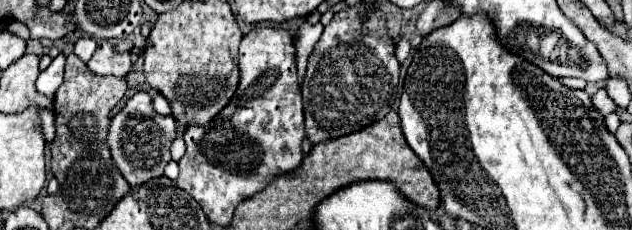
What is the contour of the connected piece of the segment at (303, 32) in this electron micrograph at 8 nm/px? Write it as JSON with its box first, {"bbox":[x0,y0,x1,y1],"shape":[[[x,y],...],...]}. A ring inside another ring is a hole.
{"bbox":[295,23,323,89],"shape":[[[317,23],[315,27],[305,27],[299,25],[297,29],[297,39],[295,39],[295,49],[297,49],[297,75],[299,75],[299,89],[301,89],[301,83],[305,79],[305,67],[307,67],[307,59],[313,51],[313,45],[319,41],[323,33],[323,27],[321,23]]]}

